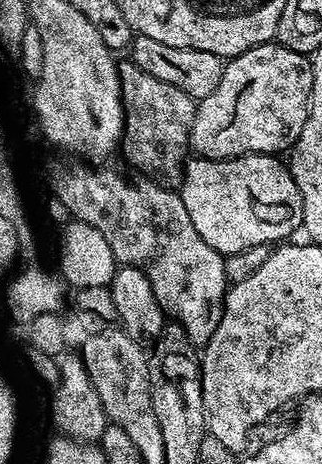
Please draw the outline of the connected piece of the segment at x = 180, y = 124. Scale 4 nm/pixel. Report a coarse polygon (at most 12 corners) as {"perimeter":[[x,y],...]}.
{"perimeter":[[132,63],[121,152],[139,174],[177,178],[196,102]]}

